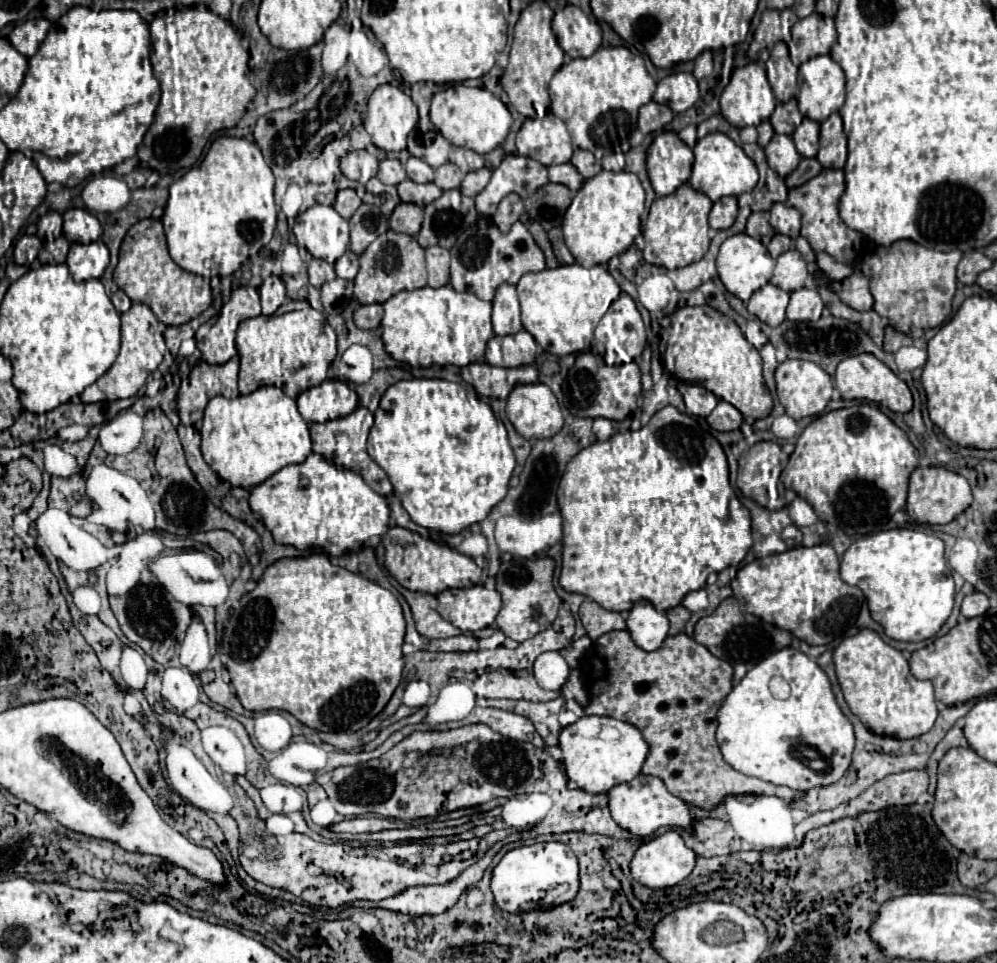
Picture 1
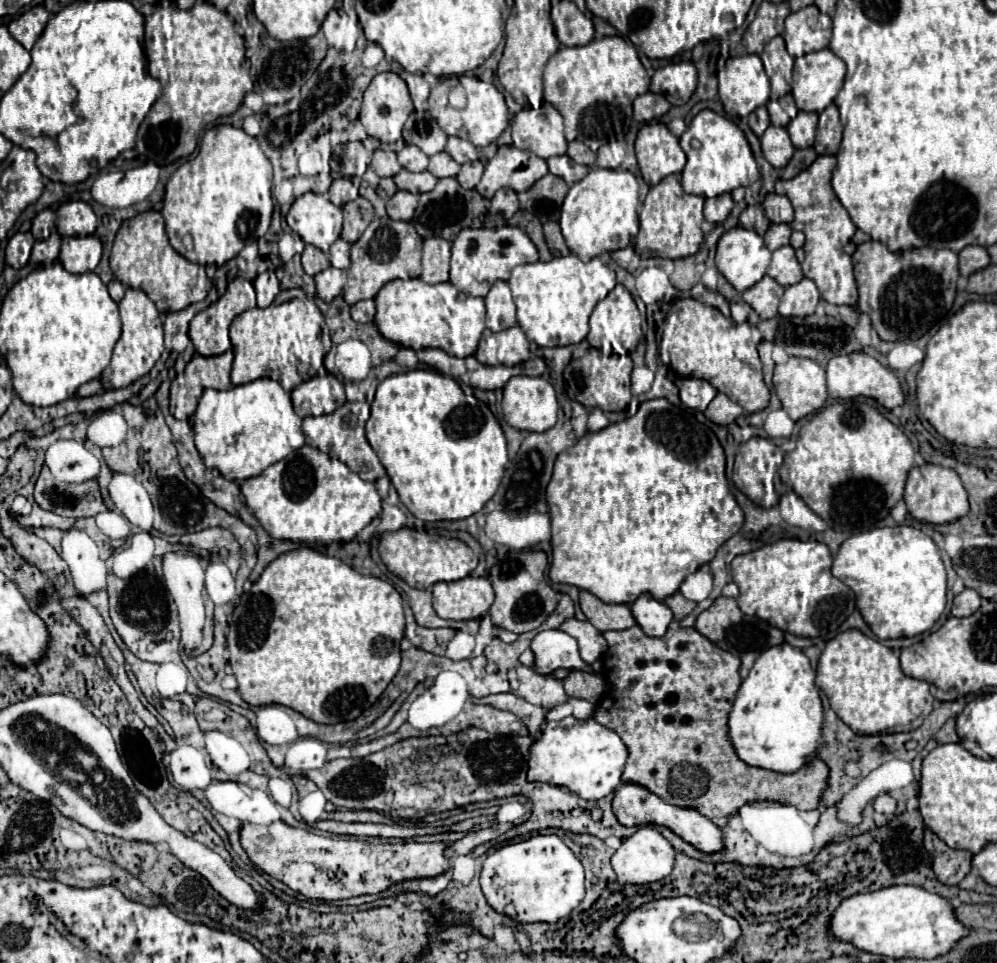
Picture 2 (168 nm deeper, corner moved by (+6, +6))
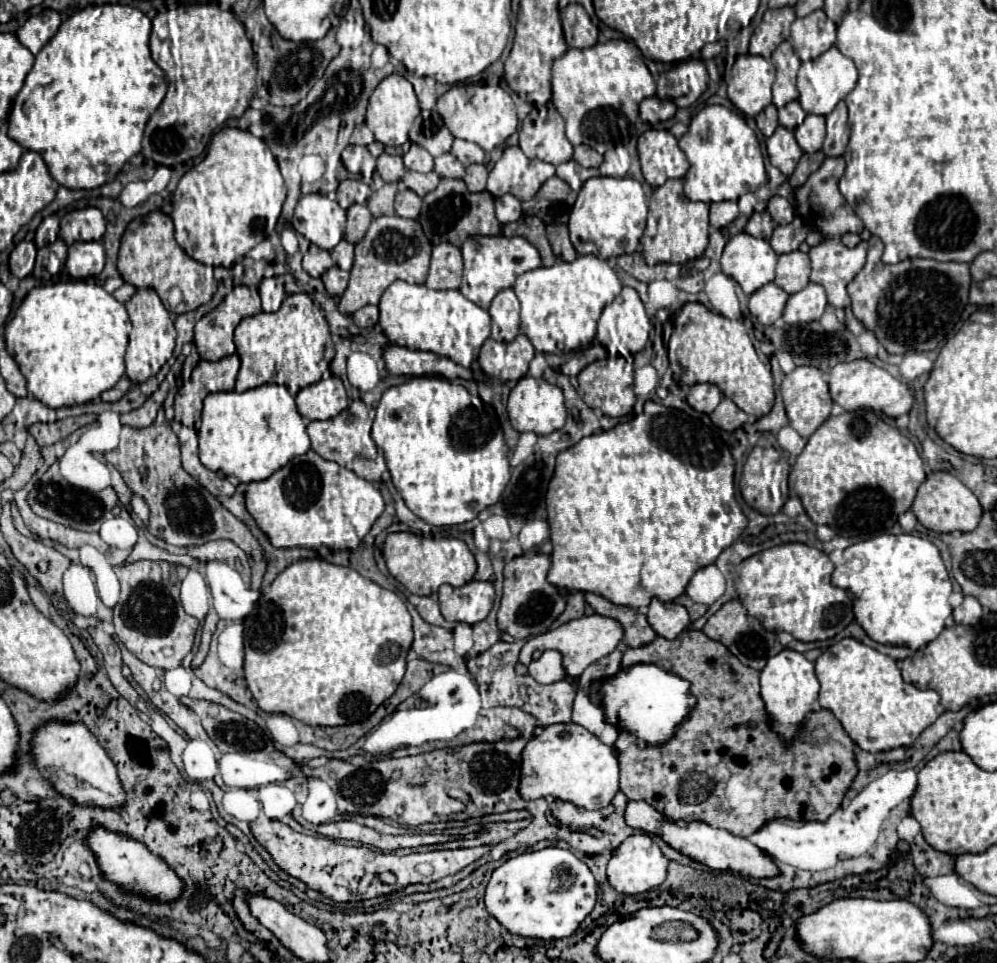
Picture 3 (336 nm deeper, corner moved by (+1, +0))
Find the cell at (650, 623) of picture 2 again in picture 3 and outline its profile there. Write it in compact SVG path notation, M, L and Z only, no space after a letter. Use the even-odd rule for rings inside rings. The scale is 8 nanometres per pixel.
M653 598L649 604L647 620L651 628L667 640L677 638L689 626L689 614L683 606L675 602L659 602L657 598Z

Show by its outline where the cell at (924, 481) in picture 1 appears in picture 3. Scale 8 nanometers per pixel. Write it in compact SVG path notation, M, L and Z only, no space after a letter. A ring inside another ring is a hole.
M931 472L927 480L919 486L911 510L917 516L917 520L933 532L969 532L977 528L981 518L981 504L975 498L975 494L949 472Z

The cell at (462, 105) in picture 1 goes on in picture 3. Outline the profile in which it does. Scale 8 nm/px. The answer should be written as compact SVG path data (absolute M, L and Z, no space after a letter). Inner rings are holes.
M455 84L437 102L437 110L455 138L475 142L485 152L501 146L517 130L517 114L511 96L501 86L487 84Z

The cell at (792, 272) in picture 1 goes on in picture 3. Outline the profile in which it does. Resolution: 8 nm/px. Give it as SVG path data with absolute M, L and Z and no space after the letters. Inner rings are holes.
M795 250L779 256L775 284L787 294L795 294L809 284L809 256Z

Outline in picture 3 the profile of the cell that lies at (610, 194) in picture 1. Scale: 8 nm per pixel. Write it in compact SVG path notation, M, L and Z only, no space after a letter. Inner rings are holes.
M589 178L573 204L569 218L571 242L579 254L593 254L601 260L621 254L633 254L639 246L647 222L647 198L635 178Z

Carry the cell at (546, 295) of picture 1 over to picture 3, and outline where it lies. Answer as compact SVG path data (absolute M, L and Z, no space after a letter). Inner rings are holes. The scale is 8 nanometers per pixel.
M579 256L575 262L559 260L551 268L537 268L521 274L513 286L513 290L520 302L520 331L525 334L537 352L551 352L551 354L573 352L579 348L587 348L595 334L597 334L597 320L601 310L613 302L613 298L621 292L621 282L613 268L605 260L595 256Z

